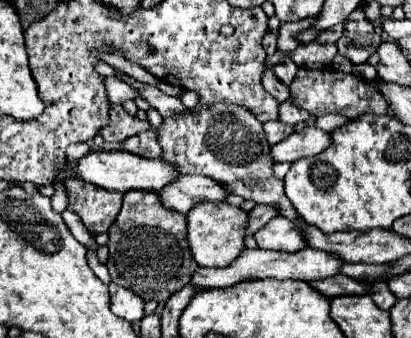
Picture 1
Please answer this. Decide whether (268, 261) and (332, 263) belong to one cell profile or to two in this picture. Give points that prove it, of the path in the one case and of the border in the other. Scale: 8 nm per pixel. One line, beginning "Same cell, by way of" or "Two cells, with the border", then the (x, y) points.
Same cell, by way of (307, 267)

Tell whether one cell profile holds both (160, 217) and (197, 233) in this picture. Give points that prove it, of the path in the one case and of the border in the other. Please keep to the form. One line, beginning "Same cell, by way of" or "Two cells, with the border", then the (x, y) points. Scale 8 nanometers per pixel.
Two cells, with the border (186, 215), (188, 223), (188, 244), (190, 250), (192, 251), (192, 256), (194, 257), (194, 260), (196, 260), (197, 265), (199, 267)

